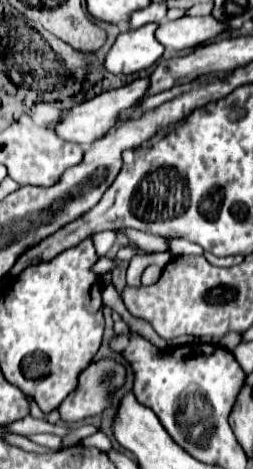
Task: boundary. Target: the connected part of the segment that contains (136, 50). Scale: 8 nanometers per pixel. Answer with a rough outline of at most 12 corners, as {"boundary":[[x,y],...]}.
{"boundary":[[157,24],[121,32],[105,58],[113,74],[135,74],[163,56]]}

